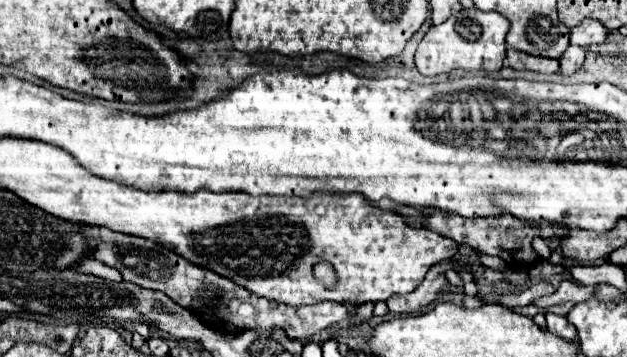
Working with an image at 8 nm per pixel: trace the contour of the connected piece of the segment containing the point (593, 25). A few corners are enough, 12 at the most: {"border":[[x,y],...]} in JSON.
{"border":[[593,18],[571,28],[571,44],[603,44],[609,30]]}

